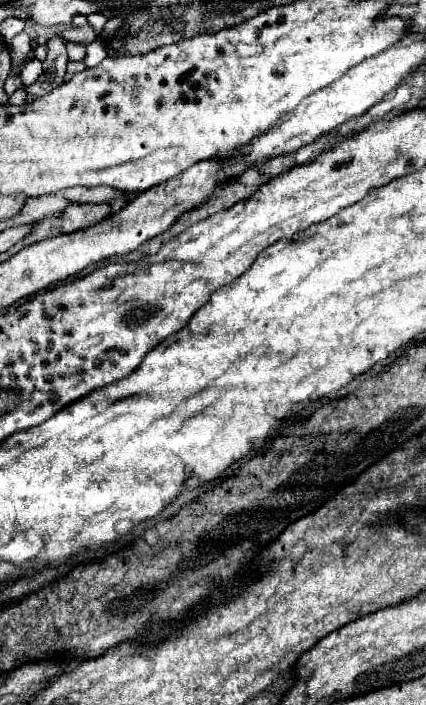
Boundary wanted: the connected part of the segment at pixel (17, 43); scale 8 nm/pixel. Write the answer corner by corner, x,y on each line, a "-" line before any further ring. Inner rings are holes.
22,31
10,41
11,69
20,71
28,60
28,52
31,49
29,35

